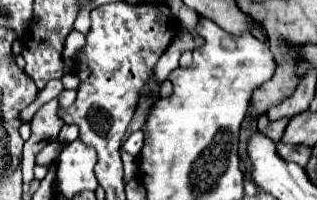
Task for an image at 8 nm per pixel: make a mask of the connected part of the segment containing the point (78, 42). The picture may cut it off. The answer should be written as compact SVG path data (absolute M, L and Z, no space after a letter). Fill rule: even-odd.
M72 31L66 38L62 58L68 66L69 73L74 71L74 62L76 60L77 53L84 47L86 43L85 35Z

